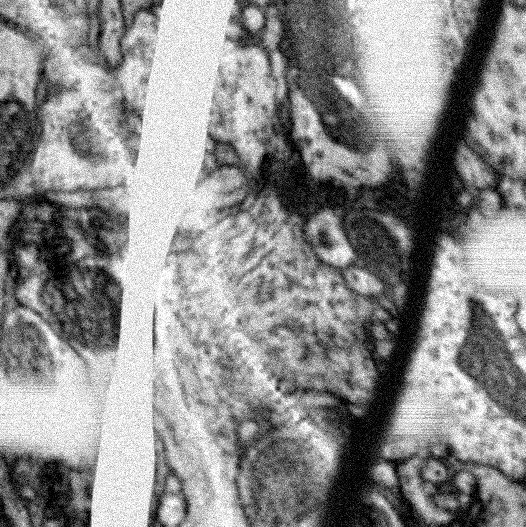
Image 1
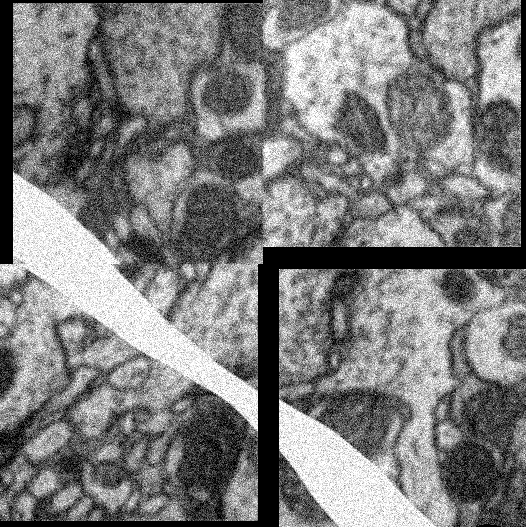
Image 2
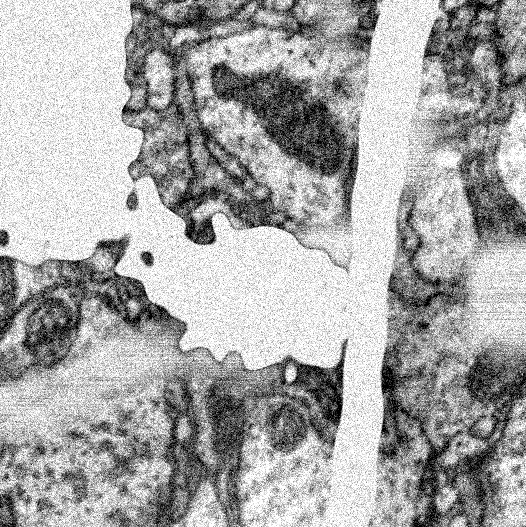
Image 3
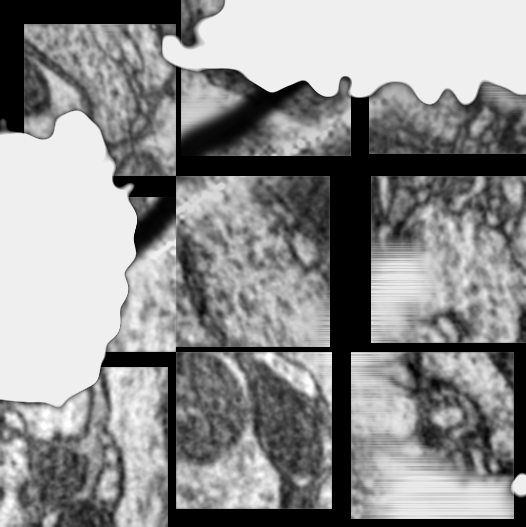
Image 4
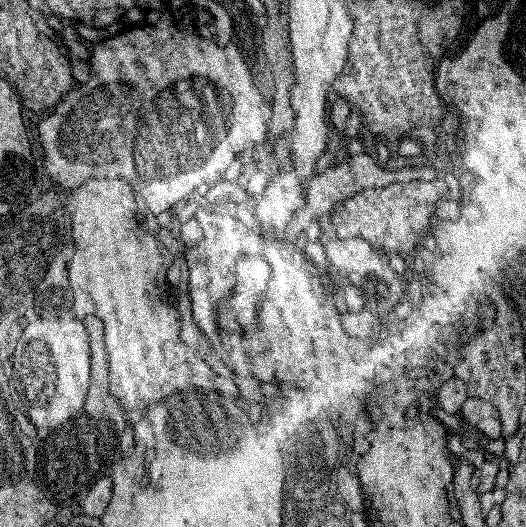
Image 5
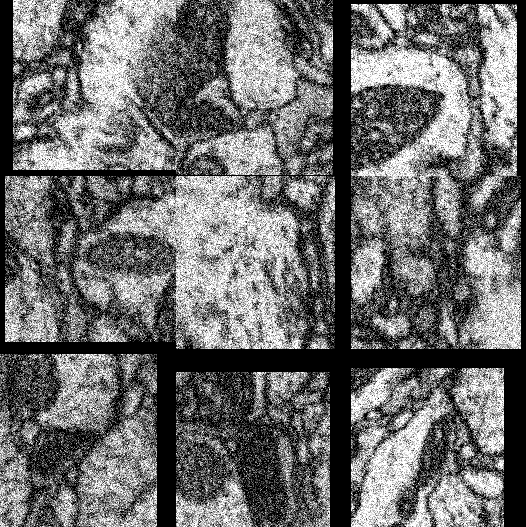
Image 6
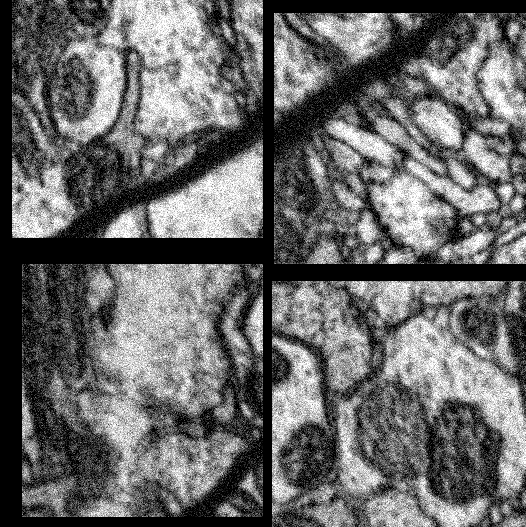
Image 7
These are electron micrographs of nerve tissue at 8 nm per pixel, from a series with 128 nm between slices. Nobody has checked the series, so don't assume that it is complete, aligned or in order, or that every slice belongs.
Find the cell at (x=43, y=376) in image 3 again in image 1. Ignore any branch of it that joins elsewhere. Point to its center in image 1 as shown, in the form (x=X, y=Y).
(x=293, y=317)

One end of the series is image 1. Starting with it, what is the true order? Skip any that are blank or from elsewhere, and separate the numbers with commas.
1, 4, 2, 7, 5, 6, 3

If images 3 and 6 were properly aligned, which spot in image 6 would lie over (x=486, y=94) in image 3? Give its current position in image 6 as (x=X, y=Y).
(x=63, y=261)

